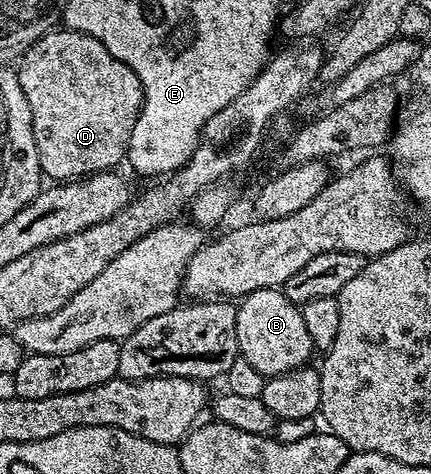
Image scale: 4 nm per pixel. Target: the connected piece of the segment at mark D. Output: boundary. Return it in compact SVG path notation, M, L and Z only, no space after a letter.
M68 29L49 30L25 52L19 63L17 80L31 109L35 149L39 153L41 174L46 180L77 181L120 168L129 153L135 121L145 104L143 85L136 73L116 59L95 37Z

